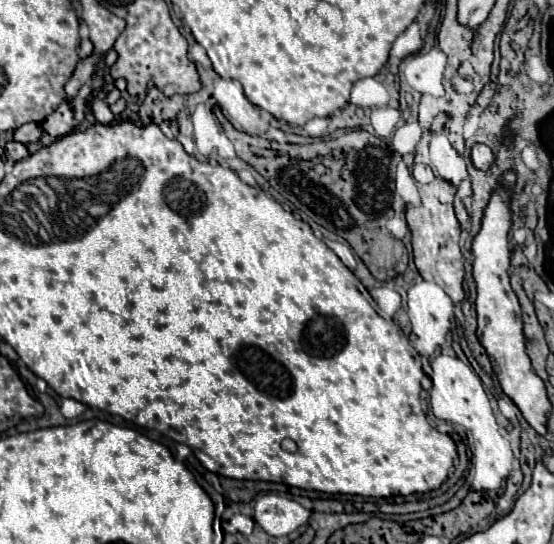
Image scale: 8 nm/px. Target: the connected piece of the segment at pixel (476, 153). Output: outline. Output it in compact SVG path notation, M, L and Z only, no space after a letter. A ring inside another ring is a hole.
M474 144L472 146L472 164L478 170L490 170L490 166L494 164L492 148L486 146L486 144Z

